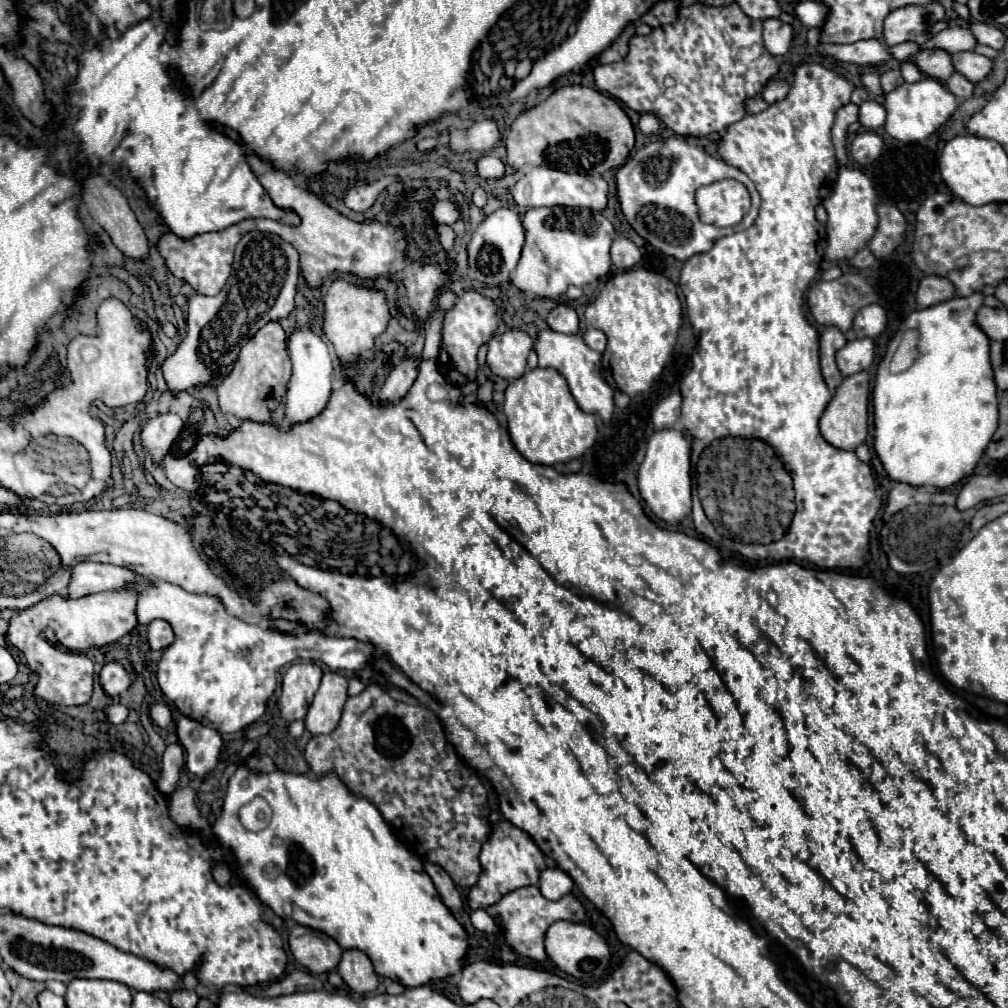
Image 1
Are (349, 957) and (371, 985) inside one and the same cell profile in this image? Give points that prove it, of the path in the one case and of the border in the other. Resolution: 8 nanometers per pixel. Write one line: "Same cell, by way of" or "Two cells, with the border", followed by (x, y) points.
Same cell, by way of (357, 959)

